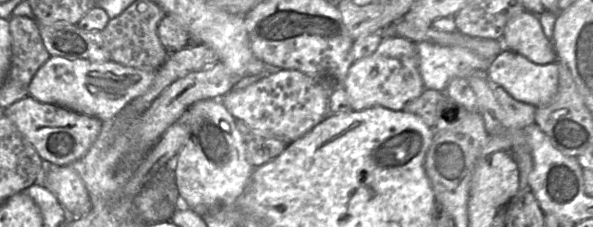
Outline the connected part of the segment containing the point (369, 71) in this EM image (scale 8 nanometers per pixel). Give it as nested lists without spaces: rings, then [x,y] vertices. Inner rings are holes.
[[[398,35],[383,37],[372,55],[352,64],[342,87],[353,111],[373,107],[403,111],[405,105],[418,98],[425,89],[416,43]]]

